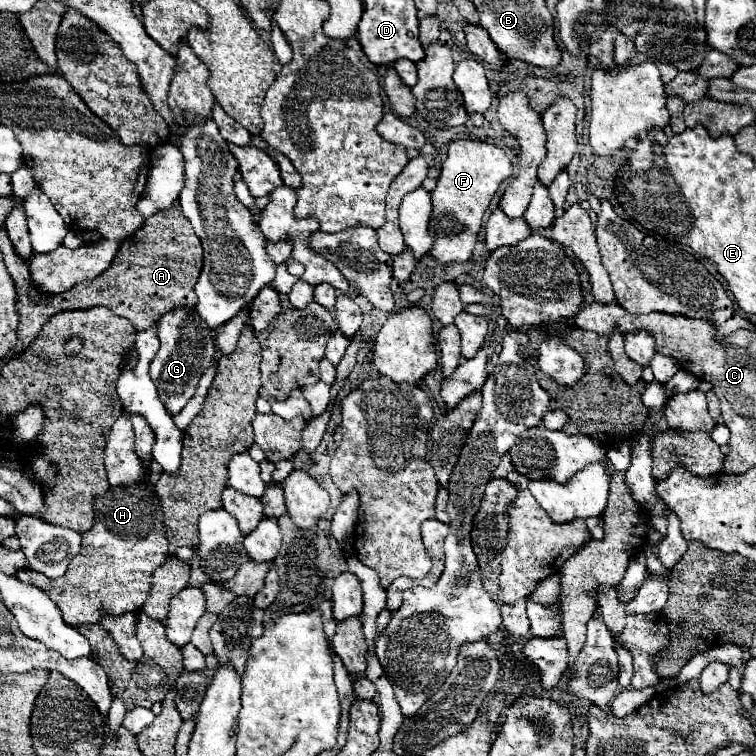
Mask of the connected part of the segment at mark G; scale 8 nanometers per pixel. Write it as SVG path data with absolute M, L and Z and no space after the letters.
M175 308L167 312L167 316L159 318L159 342L161 348L157 356L151 360L149 376L157 386L159 398L165 404L167 412L175 416L195 394L203 370L207 370L207 366L213 360L215 344L211 338L211 328L203 326L203 320L189 308Z

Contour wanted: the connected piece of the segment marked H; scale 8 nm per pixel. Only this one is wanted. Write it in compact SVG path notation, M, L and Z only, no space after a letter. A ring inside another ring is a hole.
M123 486L109 490L103 498L95 500L95 506L95 524L83 534L81 550L61 578L53 580L31 568L17 574L21 582L45 590L59 606L63 620L71 626L81 626L85 622L95 624L101 616L101 608L113 614L141 610L151 592L153 572L169 556L161 502L149 486Z

